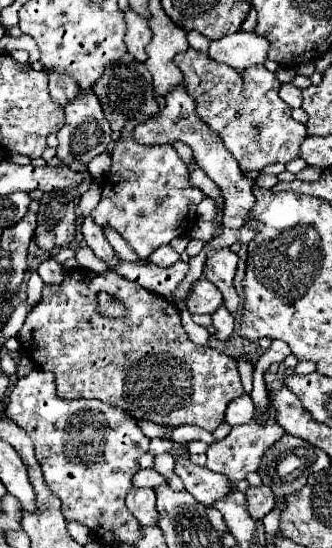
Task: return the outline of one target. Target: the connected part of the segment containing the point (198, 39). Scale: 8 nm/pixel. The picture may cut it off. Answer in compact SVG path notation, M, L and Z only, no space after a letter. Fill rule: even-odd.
M188 31L188 43L190 43L192 49L206 53L206 51L208 51L208 45L210 45L210 39L204 37L204 35L198 33L198 31Z

